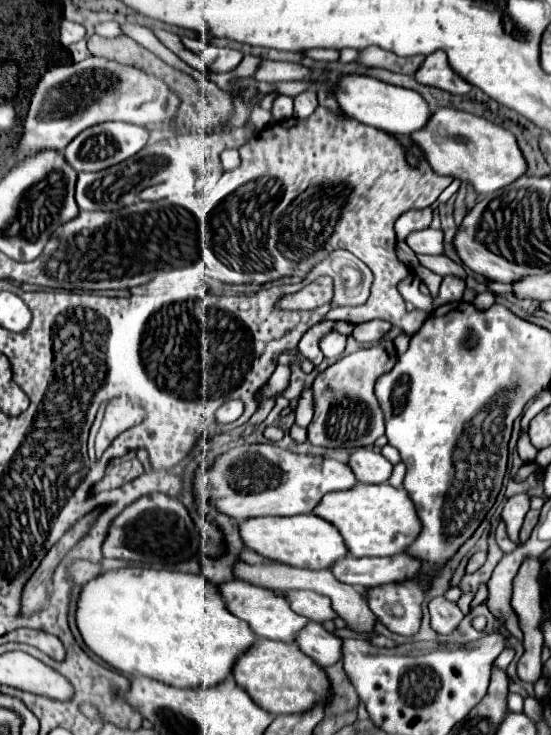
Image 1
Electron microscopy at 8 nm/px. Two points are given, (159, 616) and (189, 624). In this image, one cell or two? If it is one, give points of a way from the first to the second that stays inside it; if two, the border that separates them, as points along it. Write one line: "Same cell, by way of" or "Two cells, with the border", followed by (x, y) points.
Same cell, by way of (174, 622)

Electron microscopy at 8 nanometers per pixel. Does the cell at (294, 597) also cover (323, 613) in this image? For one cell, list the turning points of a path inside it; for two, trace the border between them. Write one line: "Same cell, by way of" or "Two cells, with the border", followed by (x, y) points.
Same cell, by way of (309, 606)

